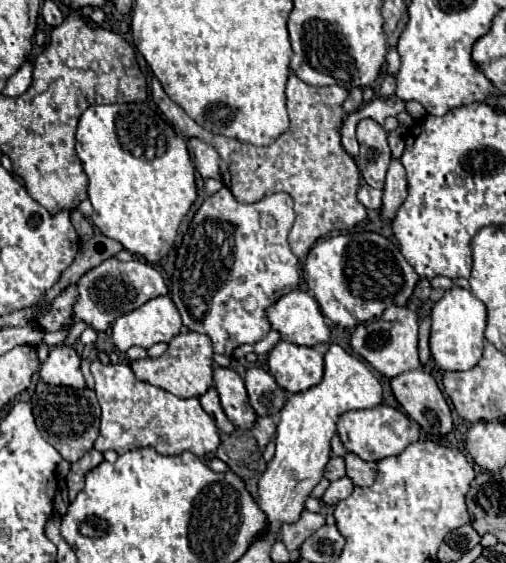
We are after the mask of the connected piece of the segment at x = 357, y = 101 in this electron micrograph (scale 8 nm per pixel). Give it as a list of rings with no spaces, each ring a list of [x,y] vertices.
[[[352,88],[351,94],[349,94],[349,98],[345,100],[345,104],[343,104],[343,108],[345,108],[345,112],[347,114],[351,114],[351,112],[355,112],[358,110],[363,104],[363,91],[361,88]]]

